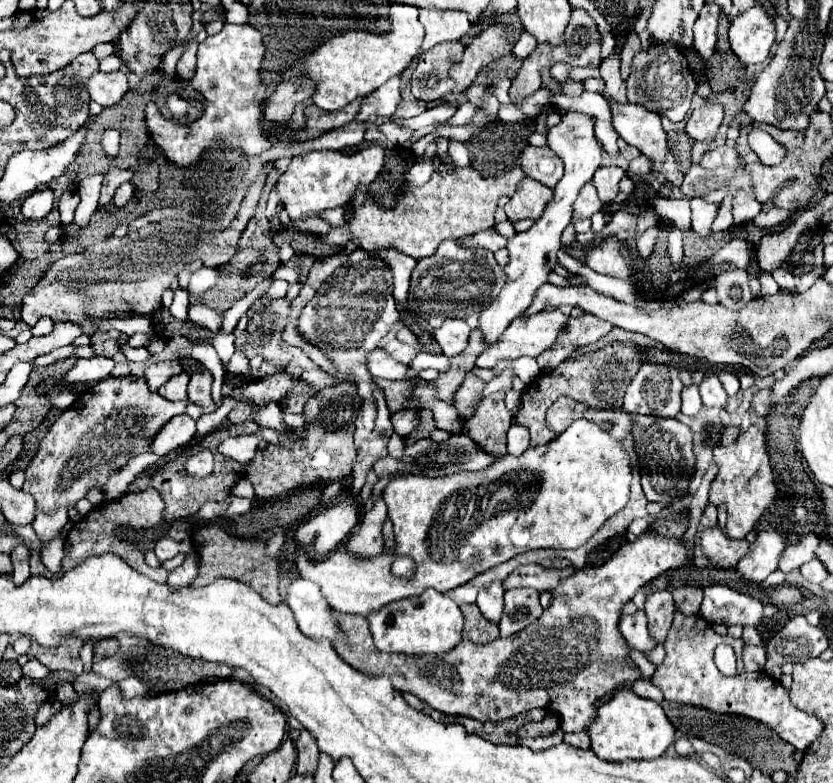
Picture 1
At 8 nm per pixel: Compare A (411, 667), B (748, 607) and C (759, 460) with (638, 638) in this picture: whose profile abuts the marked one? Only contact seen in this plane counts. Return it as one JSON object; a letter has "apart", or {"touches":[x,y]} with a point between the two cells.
{"A":{"touches":[621,634]},"B":"apart","C":"apart"}

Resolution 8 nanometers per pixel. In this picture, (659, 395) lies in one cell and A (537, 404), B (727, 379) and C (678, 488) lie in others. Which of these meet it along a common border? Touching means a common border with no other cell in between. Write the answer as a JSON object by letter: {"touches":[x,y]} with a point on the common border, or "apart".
{"A":{"touches":[629,384]},"B":"apart","C":{"touches":[652,414]}}

